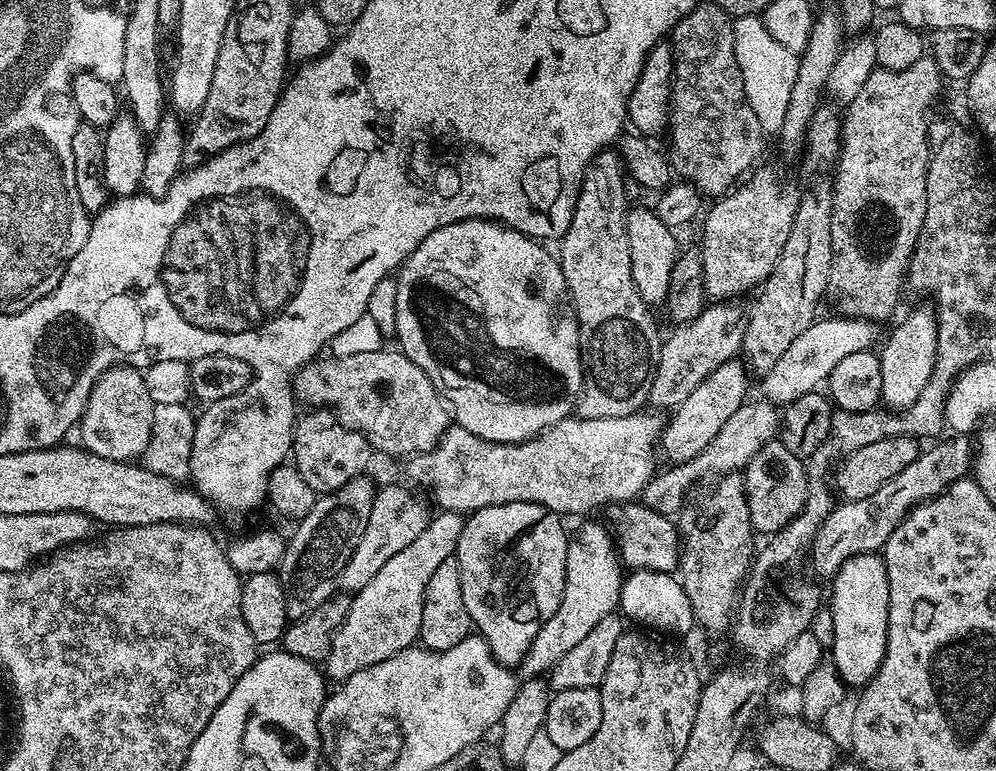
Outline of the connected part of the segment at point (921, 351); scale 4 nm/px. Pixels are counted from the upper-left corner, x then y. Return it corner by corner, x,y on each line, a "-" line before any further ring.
931,307
916,308
892,333
884,344
884,349
879,349
880,358
880,398
889,409
901,410
910,408
922,393
932,371
936,365
936,314

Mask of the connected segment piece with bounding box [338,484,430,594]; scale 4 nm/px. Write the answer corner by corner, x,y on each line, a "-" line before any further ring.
388,484
381,492
379,489
372,498
366,530
362,530
362,538
358,538
358,546
350,554
350,562
346,562
340,571
339,591
341,588
347,594
360,592
362,586
366,586
366,582
370,582
370,578
374,578
374,574
378,574
378,570
382,570
382,566
386,566
386,562
398,554
398,550
410,546
410,542
414,542
414,538
426,530
429,519
427,506
410,489
400,484

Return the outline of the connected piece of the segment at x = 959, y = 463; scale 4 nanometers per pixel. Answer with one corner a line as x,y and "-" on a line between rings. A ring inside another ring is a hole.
962,436
950,438
952,439
944,442
937,441
936,446
921,451
919,458
906,466
902,473
890,478
890,481
880,486
869,497
844,500
833,507
808,551
808,561
810,560
816,575
824,577
825,580
831,579
849,557
881,551
890,534
917,504
947,491
950,484
963,479
969,473
972,466
971,443
967,443
967,439

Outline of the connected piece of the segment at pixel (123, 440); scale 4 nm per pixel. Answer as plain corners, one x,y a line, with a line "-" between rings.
122,363
105,368
90,390
84,413
80,416
79,443
102,458
135,461
143,457
148,449
152,433
153,407
141,369

